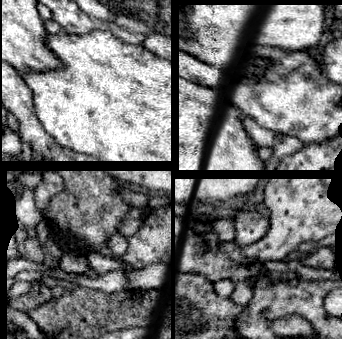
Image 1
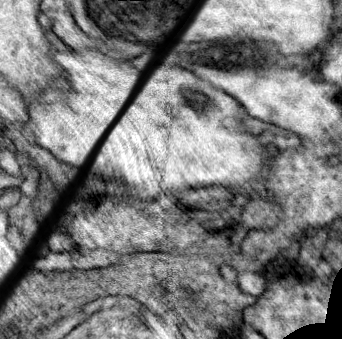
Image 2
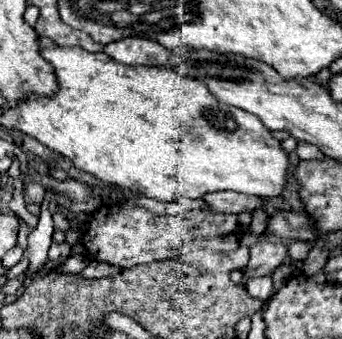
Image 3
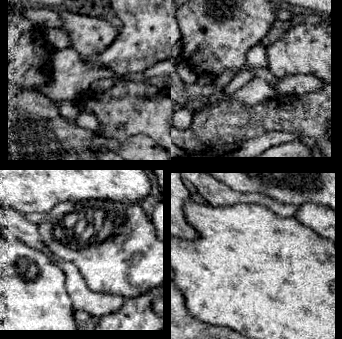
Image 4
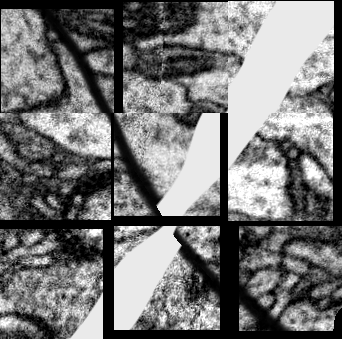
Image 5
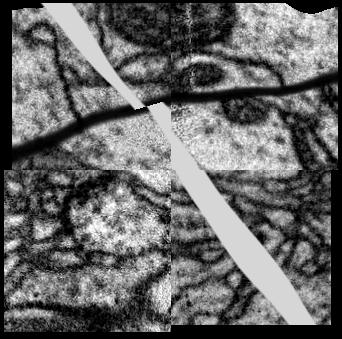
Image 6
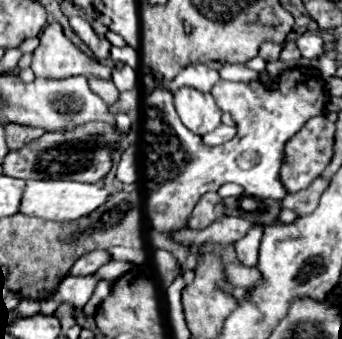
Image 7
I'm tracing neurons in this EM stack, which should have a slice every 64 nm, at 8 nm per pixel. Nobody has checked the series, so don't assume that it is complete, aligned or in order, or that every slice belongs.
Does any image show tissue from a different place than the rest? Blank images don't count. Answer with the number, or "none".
7

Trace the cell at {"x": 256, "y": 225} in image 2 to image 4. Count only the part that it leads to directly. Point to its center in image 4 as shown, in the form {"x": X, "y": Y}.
{"x": 90, "y": 36}

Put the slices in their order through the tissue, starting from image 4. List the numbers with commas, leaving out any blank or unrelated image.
4, 1, 2, 3, 5, 6

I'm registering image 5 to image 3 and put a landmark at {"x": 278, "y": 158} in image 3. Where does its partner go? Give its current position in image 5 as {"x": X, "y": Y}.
{"x": 274, "y": 174}

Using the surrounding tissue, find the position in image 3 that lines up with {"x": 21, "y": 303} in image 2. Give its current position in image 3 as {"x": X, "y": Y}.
{"x": 43, "y": 305}

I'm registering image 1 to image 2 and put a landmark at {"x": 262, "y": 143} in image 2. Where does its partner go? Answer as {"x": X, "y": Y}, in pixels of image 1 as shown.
{"x": 270, "y": 154}

